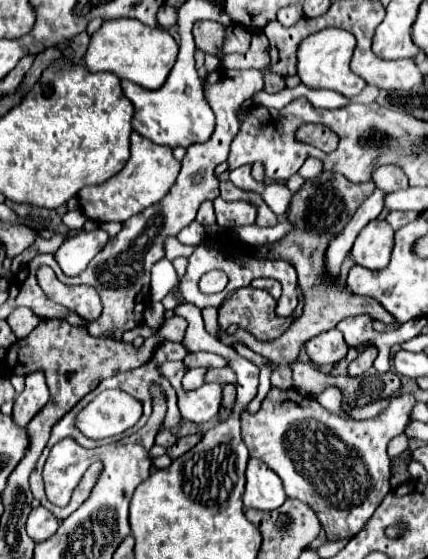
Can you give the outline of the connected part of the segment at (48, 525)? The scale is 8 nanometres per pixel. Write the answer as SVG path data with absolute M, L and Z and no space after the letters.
M35 507L27 519L27 533L35 543L49 539L59 527L59 519L45 507Z

